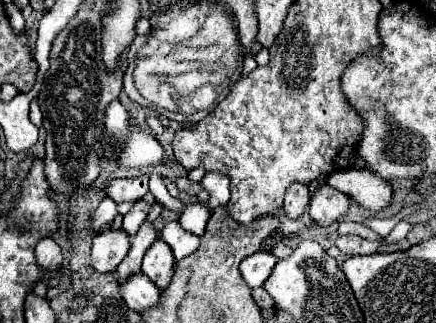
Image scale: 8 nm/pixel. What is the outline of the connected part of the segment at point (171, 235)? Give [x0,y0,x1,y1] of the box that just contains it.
[160,222,200,260]

